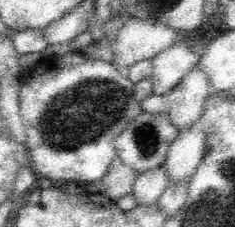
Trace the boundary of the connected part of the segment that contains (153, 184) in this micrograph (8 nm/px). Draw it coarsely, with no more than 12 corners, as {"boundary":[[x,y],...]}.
{"boundary":[[165,168],[140,173],[130,194],[138,206],[157,203],[169,183]]}

